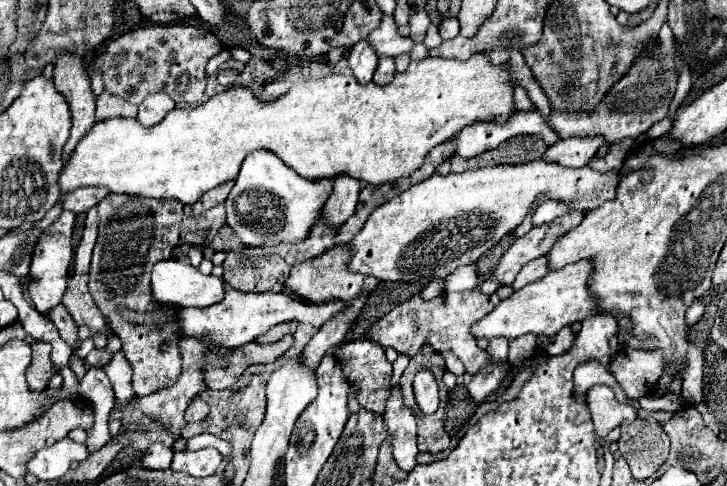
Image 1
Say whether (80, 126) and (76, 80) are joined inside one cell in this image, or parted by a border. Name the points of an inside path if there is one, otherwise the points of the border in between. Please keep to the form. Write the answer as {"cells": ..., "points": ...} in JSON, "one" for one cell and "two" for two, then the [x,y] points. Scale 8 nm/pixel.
{"cells":"one","points":[[88,112]]}

